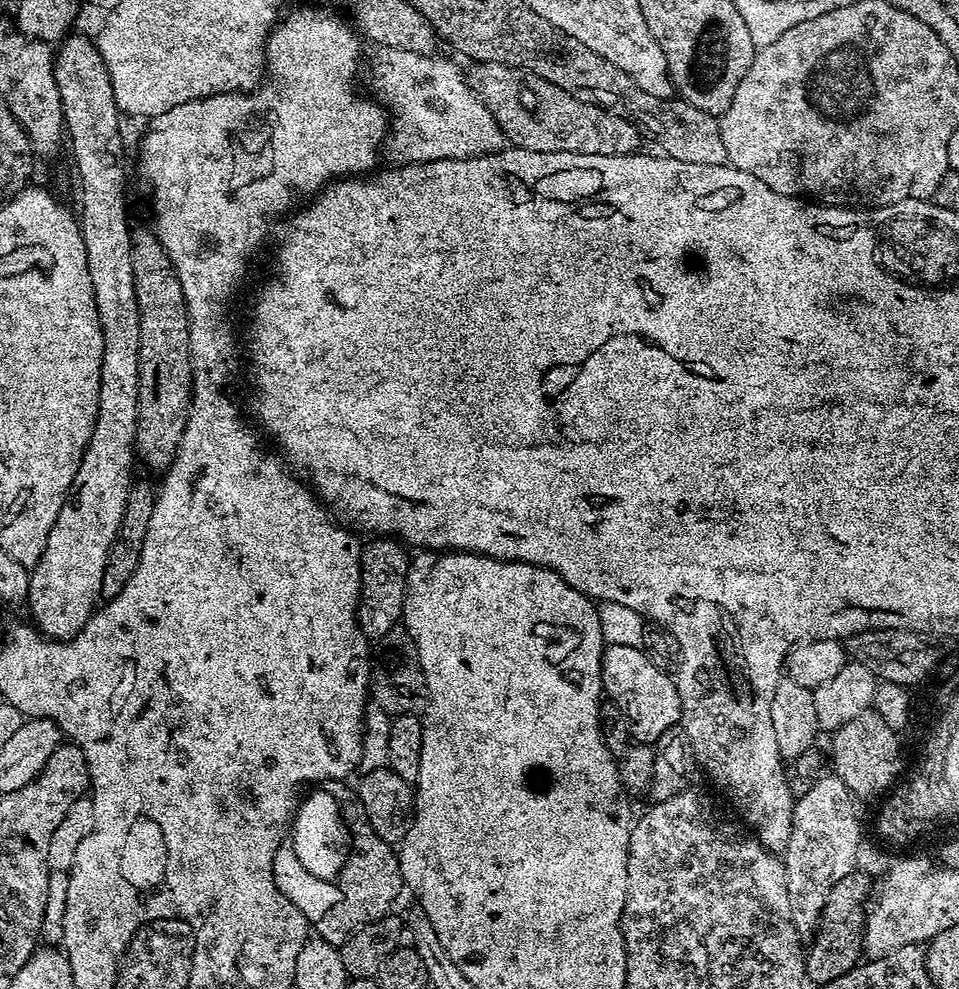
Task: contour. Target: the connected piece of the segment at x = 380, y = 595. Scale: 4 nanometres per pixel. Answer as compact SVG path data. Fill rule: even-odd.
M378 538L360 553L360 602L357 608L357 623L364 636L377 640L397 627L404 613L407 592L410 554L405 545L394 538Z

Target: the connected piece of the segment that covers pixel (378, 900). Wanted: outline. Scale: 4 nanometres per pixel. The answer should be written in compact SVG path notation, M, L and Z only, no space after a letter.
M329 780L326 789L340 804L340 813L350 833L351 852L341 869L338 885L341 890L343 904L338 908L340 920L327 918L318 924L319 939L328 944L342 945L356 931L358 926L373 924L376 920L389 915L393 911L392 903L400 896L400 888L405 887L404 879L400 877L400 857L393 845L385 842L370 826L366 818L366 810L362 806L359 795L348 789L347 783Z

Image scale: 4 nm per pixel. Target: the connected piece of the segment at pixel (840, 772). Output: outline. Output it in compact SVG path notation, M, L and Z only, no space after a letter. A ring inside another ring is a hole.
M869 710L858 714L858 718L850 718L850 722L846 722L846 726L836 729L835 732L831 733L830 740L832 740L832 760L830 756L830 764L833 764L835 775L839 776L840 780L847 786L849 793L855 794L856 792L860 796L876 796L879 792L882 794L887 793L889 789L897 783L898 777L901 775L900 772L900 736L898 732L887 724L885 718L879 711Z

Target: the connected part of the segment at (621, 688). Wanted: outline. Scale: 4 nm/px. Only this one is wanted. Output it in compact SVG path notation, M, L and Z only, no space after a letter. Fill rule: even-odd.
M607 645L600 673L607 699L609 696L628 719L628 732L635 743L655 745L664 737L666 730L680 724L680 699L675 679L669 673L658 670L643 647Z

